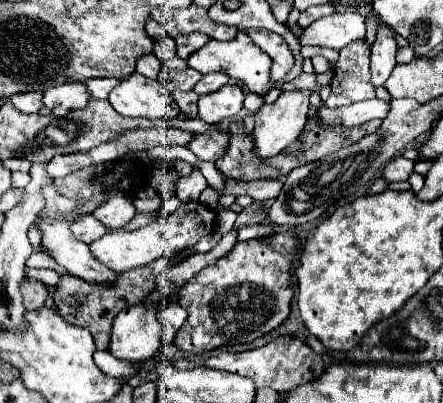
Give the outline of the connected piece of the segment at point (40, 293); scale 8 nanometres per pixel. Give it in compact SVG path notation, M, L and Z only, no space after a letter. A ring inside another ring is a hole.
M26 278L22 300L24 300L24 306L28 310L42 308L46 304L46 300L48 300L48 288L46 288L46 284L42 284L40 280L28 280Z

